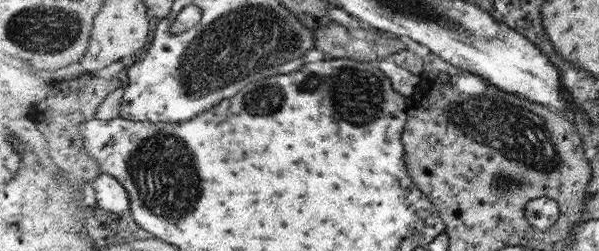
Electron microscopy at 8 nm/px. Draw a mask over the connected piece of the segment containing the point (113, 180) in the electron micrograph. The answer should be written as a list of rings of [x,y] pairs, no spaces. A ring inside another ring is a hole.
[[[103,173],[93,182],[93,186],[101,208],[116,214],[131,209],[131,196],[114,175]]]

